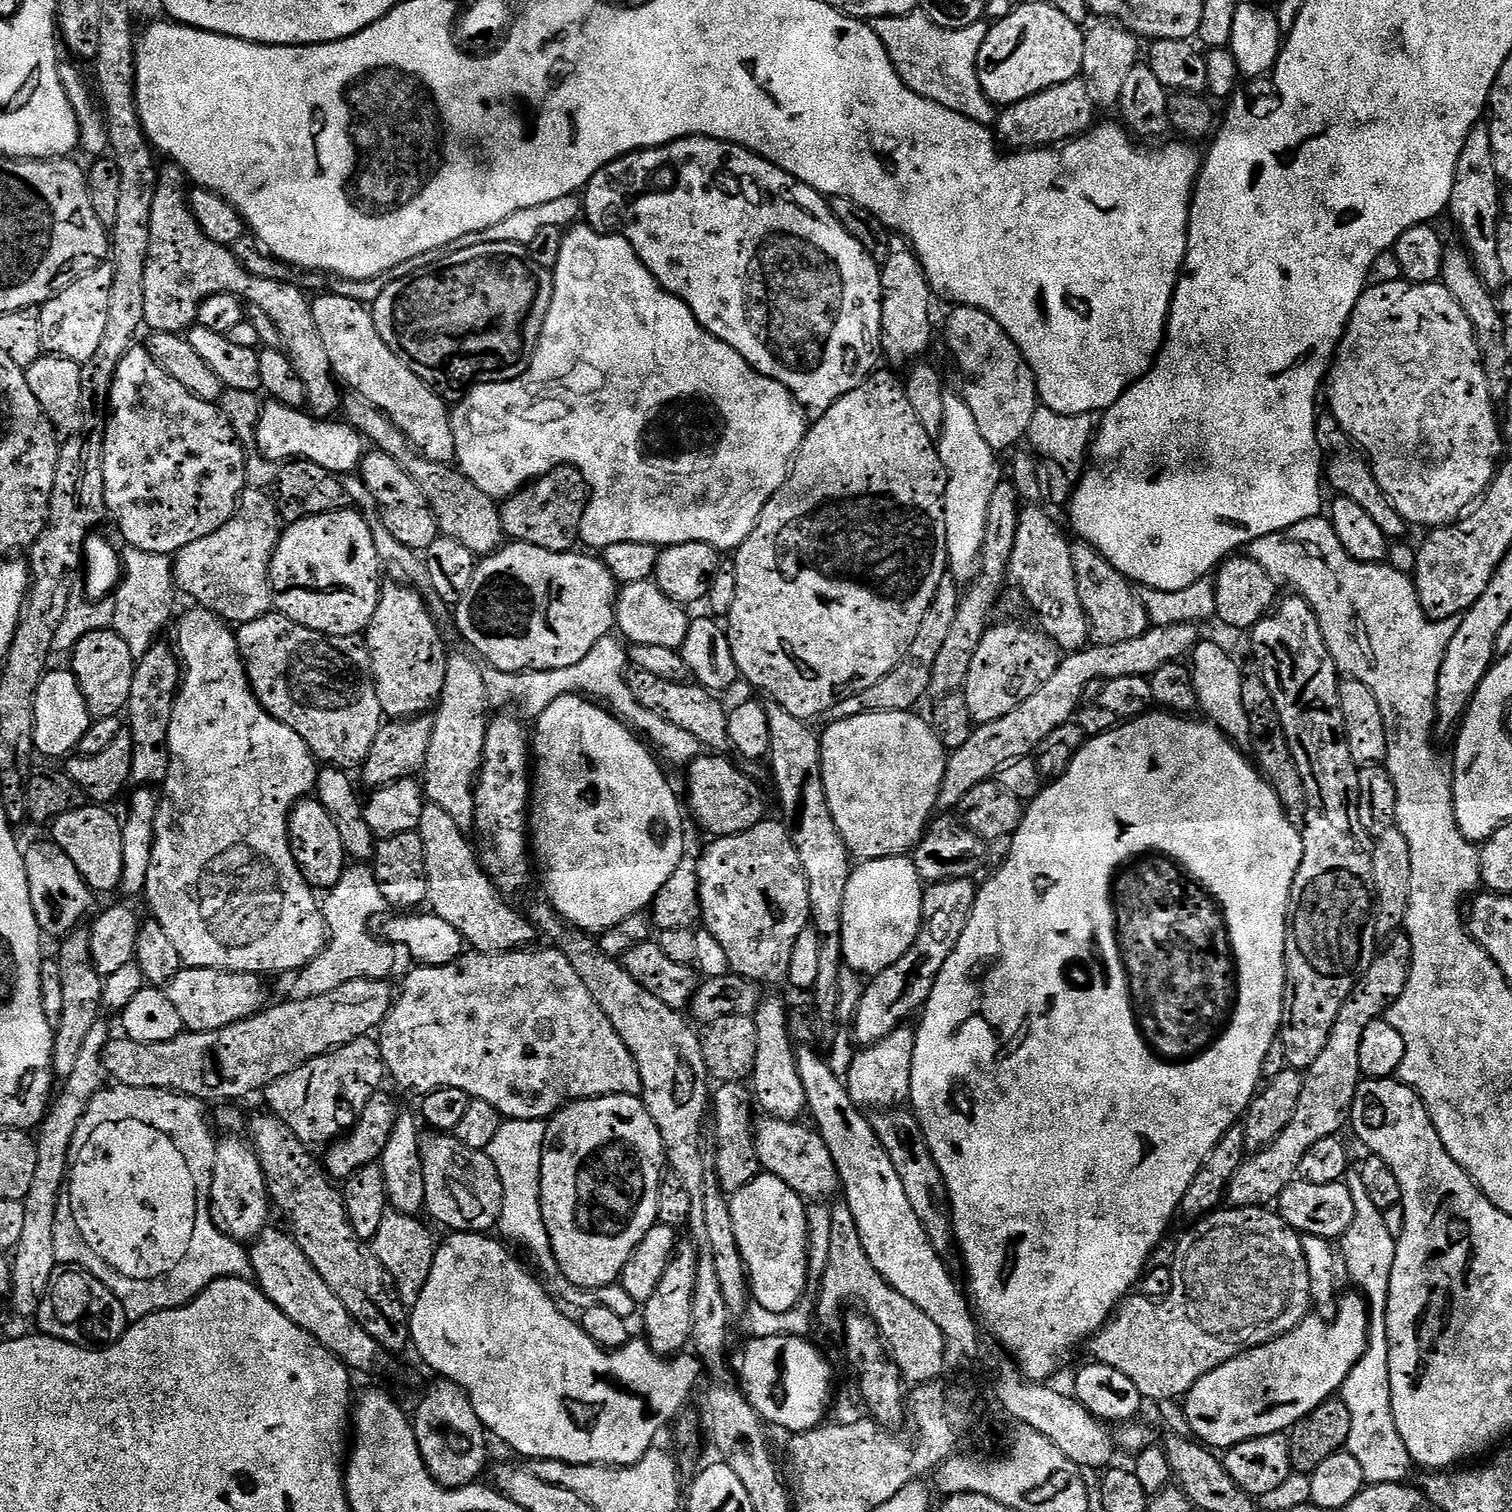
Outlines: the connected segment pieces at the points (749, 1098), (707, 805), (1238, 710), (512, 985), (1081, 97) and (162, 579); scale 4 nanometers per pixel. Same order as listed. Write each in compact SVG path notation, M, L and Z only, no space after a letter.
M724 1082L719 1085L720 1089L715 1089L710 1100L710 1108L716 1112L716 1165L714 1171L720 1179L720 1187L725 1193L733 1194L745 1188L755 1176L761 1175L760 1159L756 1156L756 1137L754 1135L754 1123L752 1124L752 1108L754 1109L754 1096L743 1083Z
M701 754L687 765L688 796L700 824L713 837L733 836L758 826L765 819L764 796L748 776L743 776L724 754Z
M1200 642L1190 653L1190 671L1199 711L1204 711L1203 715L1229 740L1240 746L1247 745L1250 740L1250 722L1246 722L1246 709L1242 707L1242 682L1245 673L1240 672L1235 658L1220 644Z
M525 946L515 952L478 952L469 951L454 964L446 966L416 966L413 972L404 980L404 985L398 988L398 995L388 1016L378 1029L380 1056L389 1077L392 1076L404 1088L413 1088L419 1094L427 1094L435 1088L457 1088L472 1097L473 1100L490 1102L501 1117L510 1120L531 1120L533 1122L547 1121L556 1115L561 1108L578 1100L593 1100L595 1096L627 1096L640 1088L640 1074L636 1069L630 1050L622 1042L622 1038L610 1026L610 1018L602 1014L598 1002L590 998L590 990L586 990L586 982L578 978L574 966L566 954L562 954L555 946L536 948Z
M1077 78L1042 90L1017 104L1007 105L999 113L994 128L999 139L1003 143L1005 140L1012 150L1060 146L1078 136L1085 135L1097 119L1096 111L1098 111L1098 105L1089 85L1083 79Z
M137 548L121 549L123 578L114 593L115 612L112 629L124 638L137 660L157 643L160 630L169 622L178 590L175 586L175 567L171 557L150 554Z

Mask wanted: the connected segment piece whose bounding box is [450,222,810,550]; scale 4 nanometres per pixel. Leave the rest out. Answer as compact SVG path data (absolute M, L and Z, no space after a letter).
M584 222L569 227L564 232L562 250L558 250L558 262L555 268L551 269L551 273L552 301L550 302L550 310L546 314L546 322L542 326L542 334L536 347L536 355L533 356L532 364L526 370L526 374L522 374L516 380L507 380L505 384L478 384L474 388L469 388L467 392L463 393L461 400L464 401L457 408L453 407L451 409L450 415L452 417L452 429L454 430L454 446L456 447L455 463L458 465L459 471L463 472L466 478L470 478L470 482L474 482L474 486L478 486L478 490L482 490L482 494L490 494L494 498L507 498L513 495L514 492L514 487L512 488L512 464L573 464L584 475L585 481L583 480L583 483L590 493L588 497L588 508L584 511L584 517L582 518L580 538L585 545L588 543L590 547L597 548L597 550L609 548L618 542L636 542L638 544L655 544L657 546L709 544L710 547L717 550L723 550L723 548L739 550L750 538L752 531L756 529L756 523L760 521L760 515L764 508L772 501L772 495L790 479L794 461L797 459L800 447L804 442L804 437L807 436L810 427L809 421L804 421L804 416L806 417L805 409L800 407L800 404L792 396L792 393L786 390L786 386L782 386L777 380L771 380L769 376L755 372L744 361L742 354L738 354L738 350L726 346L726 342L714 338L714 334L707 332L698 322L698 318L694 318L690 306L686 306L686 302L682 302L682 298L678 298L665 290L656 281L654 274L650 274L650 270L646 270L642 258L638 258L634 246L630 246L630 242L626 242L624 236L598 232L595 228Z

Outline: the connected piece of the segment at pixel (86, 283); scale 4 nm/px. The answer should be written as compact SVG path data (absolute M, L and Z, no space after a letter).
M105 262L39 305L42 346L47 355L61 356L82 366L98 354L102 334L106 334L106 314L110 314L110 286L114 286L114 270L111 263Z

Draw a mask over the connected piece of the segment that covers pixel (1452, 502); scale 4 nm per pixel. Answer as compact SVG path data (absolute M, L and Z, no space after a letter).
M1403 278L1398 282L1386 282L1386 286L1374 284L1365 287L1354 306L1352 317L1348 319L1348 327L1344 330L1344 336L1340 340L1339 348L1336 349L1336 355L1326 377L1326 396L1328 392L1328 404L1332 407L1329 408L1331 416L1338 418L1349 440L1361 449L1363 455L1370 461L1378 486L1382 486L1389 504L1400 515L1401 520L1409 525L1421 524L1424 530L1443 528L1444 525L1461 519L1462 514L1467 513L1484 495L1488 483L1496 475L1498 461L1501 459L1500 448L1502 449L1501 421L1494 412L1492 392L1488 387L1490 381L1480 362L1480 351L1476 345L1476 335L1470 326L1470 318L1466 318L1462 306L1454 302L1450 290L1446 290L1440 282L1409 284Z

